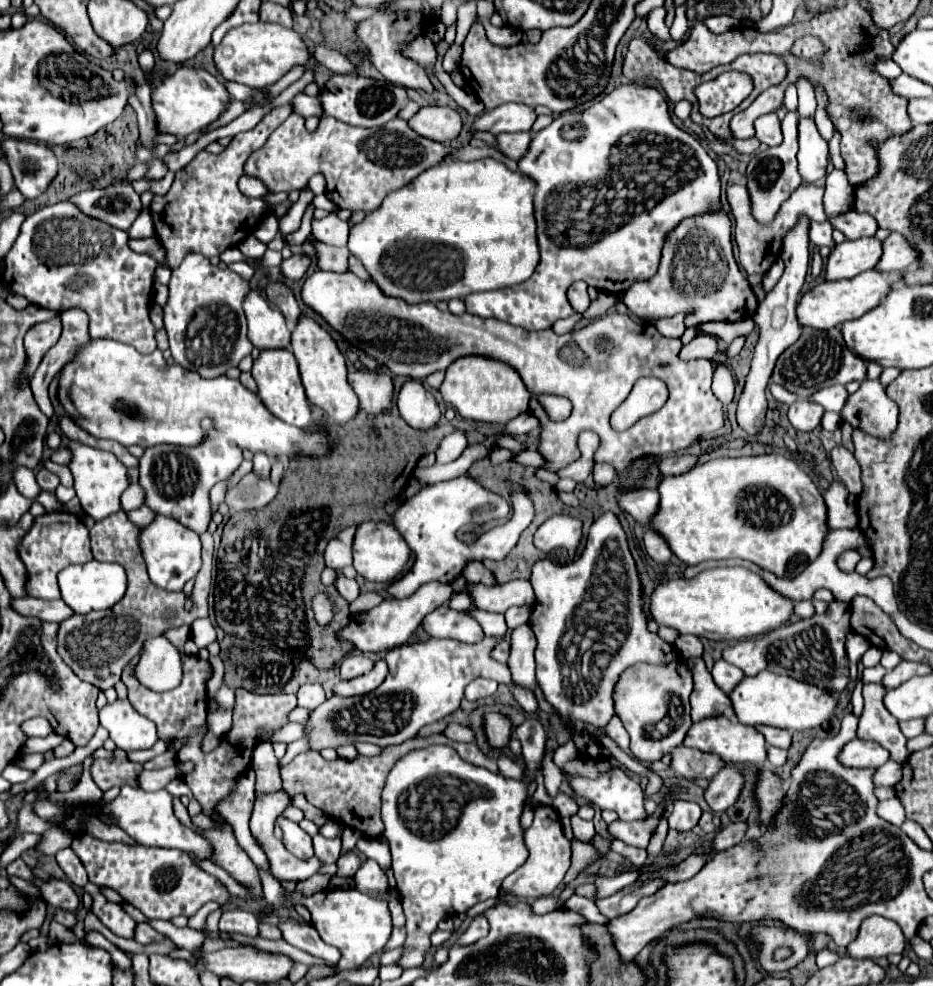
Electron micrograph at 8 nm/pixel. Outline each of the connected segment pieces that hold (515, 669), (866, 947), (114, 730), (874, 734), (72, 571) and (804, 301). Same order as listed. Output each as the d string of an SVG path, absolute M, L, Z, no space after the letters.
M522 624L522 626L514 628L510 642L512 642L512 654L508 660L508 668L514 676L514 682L534 690L534 684L536 684L536 678L534 678L536 636L534 636L530 624Z
M872 916L864 920L858 938L846 948L852 958L876 960L888 954L902 954L906 948L904 934L898 924L884 920L882 916Z
M116 700L100 710L100 724L110 732L110 738L124 752L146 750L158 742L156 724L140 716L128 700Z
M882 684L864 686L864 712L858 722L858 738L884 744L892 752L892 758L904 764L910 756L906 748L906 736L902 734L898 720L884 706L886 688Z
M92 560L88 564L78 564L78 566L64 568L60 572L60 576L58 576L58 584L60 584L62 600L68 602L68 606L76 614L84 614L84 612L92 612L92 610L112 608L126 594L128 578L126 578L126 572L124 572L124 568L120 564Z
M868 270L852 280L834 280L834 282L820 282L812 290L808 290L798 304L798 318L800 324L812 326L816 330L828 330L834 326L840 326L848 320L856 320L864 316L868 310L874 310L882 304L886 294L902 280L902 272L880 272L880 270Z

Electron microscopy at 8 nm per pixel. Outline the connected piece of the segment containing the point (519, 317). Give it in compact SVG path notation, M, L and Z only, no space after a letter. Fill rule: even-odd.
M636 84L618 86L604 98L594 100L592 106L580 114L572 110L558 116L550 126L532 136L532 144L518 162L518 170L534 180L532 194L540 264L526 284L468 296L468 312L528 330L550 330L556 320L574 314L566 292L576 280L584 280L596 290L622 294L634 282L652 278L660 264L666 234L684 218L720 212L722 208L716 162L696 138L674 126L662 92ZM596 206L604 206L604 230L596 230L600 228L596 224Z

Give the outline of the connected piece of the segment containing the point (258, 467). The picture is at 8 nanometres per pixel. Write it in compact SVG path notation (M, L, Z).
M254 454L254 468L252 468L252 472L254 472L260 480L270 478L270 468L272 468L272 462L268 460L266 454Z

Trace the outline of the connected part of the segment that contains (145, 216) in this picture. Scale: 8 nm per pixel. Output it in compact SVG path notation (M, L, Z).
M144 210L144 212L134 220L134 224L130 226L128 236L130 236L130 238L150 238L152 234L154 234L152 216L150 216L148 210Z

